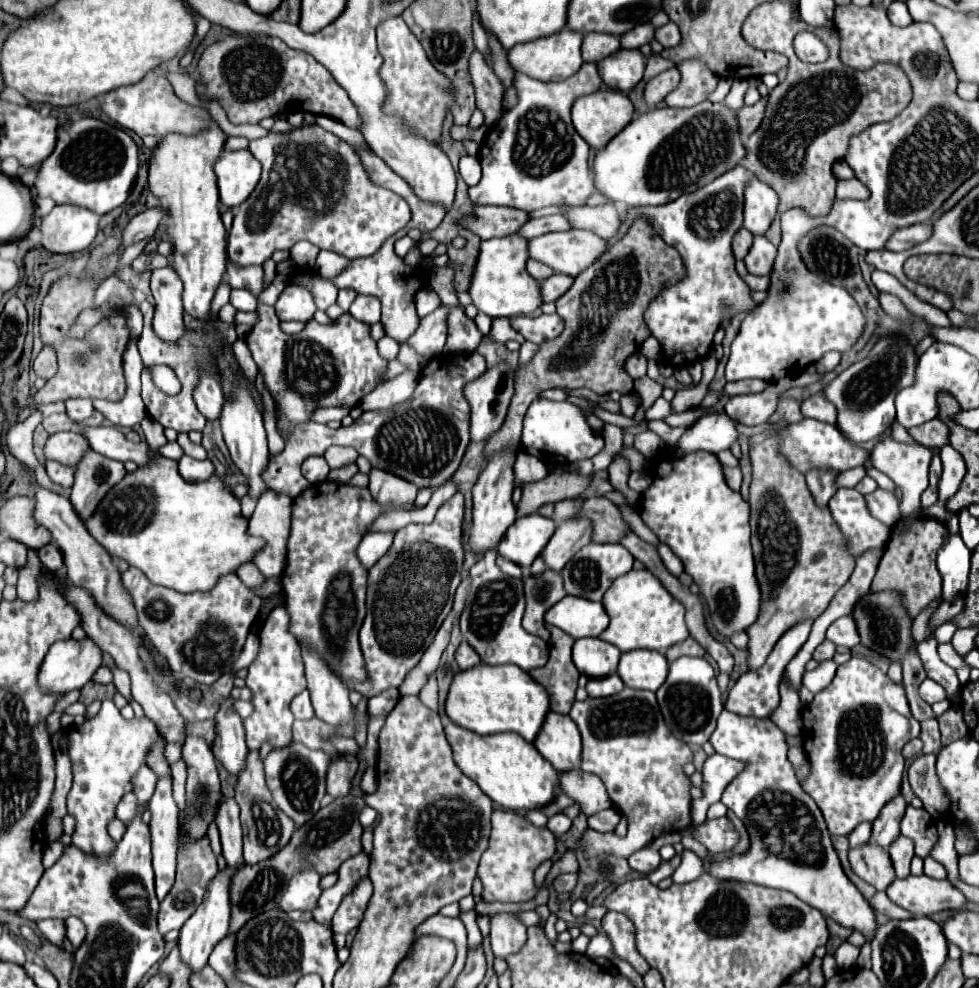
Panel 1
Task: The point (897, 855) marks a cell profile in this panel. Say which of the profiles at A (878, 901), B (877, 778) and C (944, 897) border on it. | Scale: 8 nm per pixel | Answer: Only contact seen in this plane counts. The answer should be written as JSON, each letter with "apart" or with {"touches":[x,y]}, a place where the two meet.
{"A":"apart","B":"apart","C":{"touches":[904,878]}}

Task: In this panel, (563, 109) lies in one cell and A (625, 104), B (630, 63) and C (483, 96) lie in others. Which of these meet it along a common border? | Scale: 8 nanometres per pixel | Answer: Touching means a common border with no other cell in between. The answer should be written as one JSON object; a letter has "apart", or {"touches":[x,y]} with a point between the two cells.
{"A":{"touches":[571,117]},"B":{"touches":[599,73]},"C":{"touches":[497,121]}}

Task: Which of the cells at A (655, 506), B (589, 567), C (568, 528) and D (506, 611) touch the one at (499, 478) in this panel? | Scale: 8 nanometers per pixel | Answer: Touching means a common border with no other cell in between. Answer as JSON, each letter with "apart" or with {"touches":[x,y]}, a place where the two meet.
{"A":"apart","B":"apart","C":"apart","D":{"touches":[487,551]}}

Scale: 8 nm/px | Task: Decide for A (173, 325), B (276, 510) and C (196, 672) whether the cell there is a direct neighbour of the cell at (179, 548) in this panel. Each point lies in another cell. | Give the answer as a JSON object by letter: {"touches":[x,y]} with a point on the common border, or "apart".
{"A":"apart","B":{"touches":[254,536]},"C":{"touches":[174,588]}}

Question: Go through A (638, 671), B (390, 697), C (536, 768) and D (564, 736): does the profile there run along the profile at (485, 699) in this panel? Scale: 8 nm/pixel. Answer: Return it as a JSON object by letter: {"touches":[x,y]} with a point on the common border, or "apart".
{"A":"apart","B":"apart","C":{"touches":[490,734]},"D":{"touches":[541,727]}}

